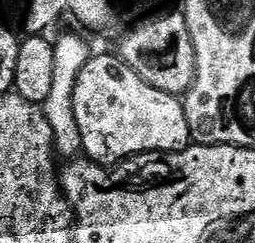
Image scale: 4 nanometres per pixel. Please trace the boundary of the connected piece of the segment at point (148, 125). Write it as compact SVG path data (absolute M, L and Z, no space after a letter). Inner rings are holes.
M94 55L91 56L88 63L84 63L84 71L80 71L80 79L76 79L76 91L72 95L72 107L76 111L76 127L80 127L82 153L89 160L97 161L99 165L113 167L127 159L136 159L141 153L179 153L181 149L188 148L192 143L188 119L186 118L182 101L179 98L173 97L168 91L160 91L156 87L144 83L144 79L140 79L140 75L136 75L136 71L132 71L132 67L125 65L121 57L117 55L111 55L111 57L98 57L98 55Z

